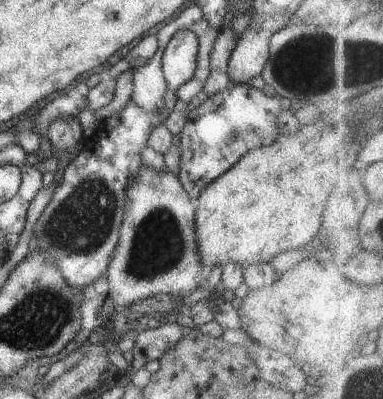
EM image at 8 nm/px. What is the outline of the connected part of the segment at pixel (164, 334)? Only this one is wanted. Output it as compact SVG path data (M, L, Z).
M176 322L140 332L134 347L135 359L129 369L130 375L136 373L136 369L144 367L148 361L158 360L186 333L187 329Z

